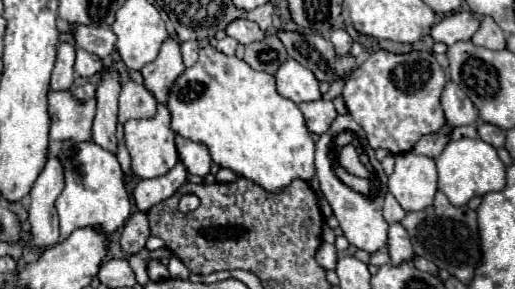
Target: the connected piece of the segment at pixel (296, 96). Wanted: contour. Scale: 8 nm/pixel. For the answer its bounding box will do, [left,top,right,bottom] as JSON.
[275,59,321,103]

